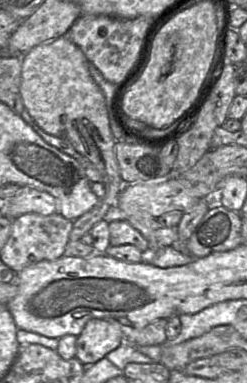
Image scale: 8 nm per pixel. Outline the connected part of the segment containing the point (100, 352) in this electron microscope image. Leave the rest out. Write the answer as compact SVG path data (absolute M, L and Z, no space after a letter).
M104 319L89 320L76 341L76 356L86 367L104 358L124 342L121 329Z

